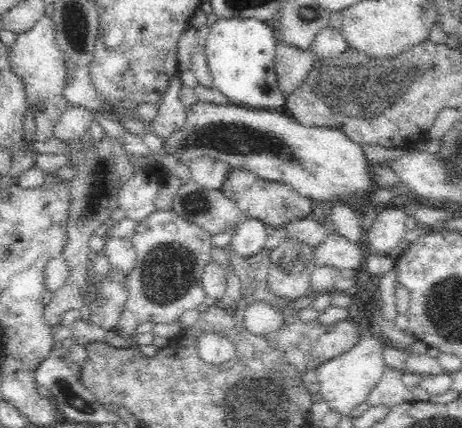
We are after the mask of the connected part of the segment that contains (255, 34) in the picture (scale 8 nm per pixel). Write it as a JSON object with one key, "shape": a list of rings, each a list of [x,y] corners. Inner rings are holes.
{"shape":[[[229,17],[210,23],[204,53],[214,87],[231,100],[233,105],[253,110],[273,109],[285,112],[287,94],[278,87],[274,67],[274,54],[278,44],[278,35],[272,27],[257,19]]]}

